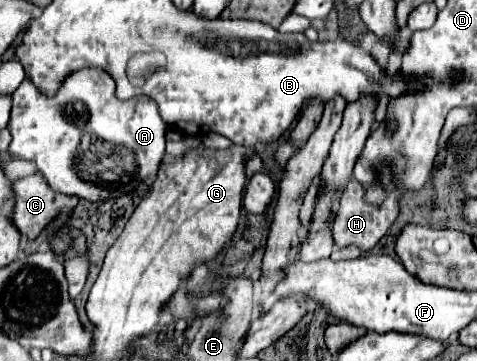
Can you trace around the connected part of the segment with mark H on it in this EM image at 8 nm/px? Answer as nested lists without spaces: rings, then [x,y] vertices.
[[[350,181],[342,195],[340,209],[338,209],[334,225],[332,225],[332,237],[338,247],[356,245],[362,251],[370,251],[386,235],[386,231],[390,229],[390,225],[394,223],[396,217],[398,217],[398,203],[396,203],[396,191],[392,187],[390,187],[390,197],[384,201],[384,205],[372,207],[372,205],[364,203],[364,187],[358,181]]]

